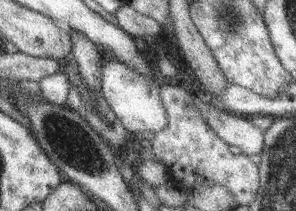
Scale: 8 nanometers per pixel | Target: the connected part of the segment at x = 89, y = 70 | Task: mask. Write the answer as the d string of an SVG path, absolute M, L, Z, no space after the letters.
M71 30L67 32L71 38L71 55L79 68L80 76L91 90L102 90L101 70L105 58L98 47L87 39L80 31Z

